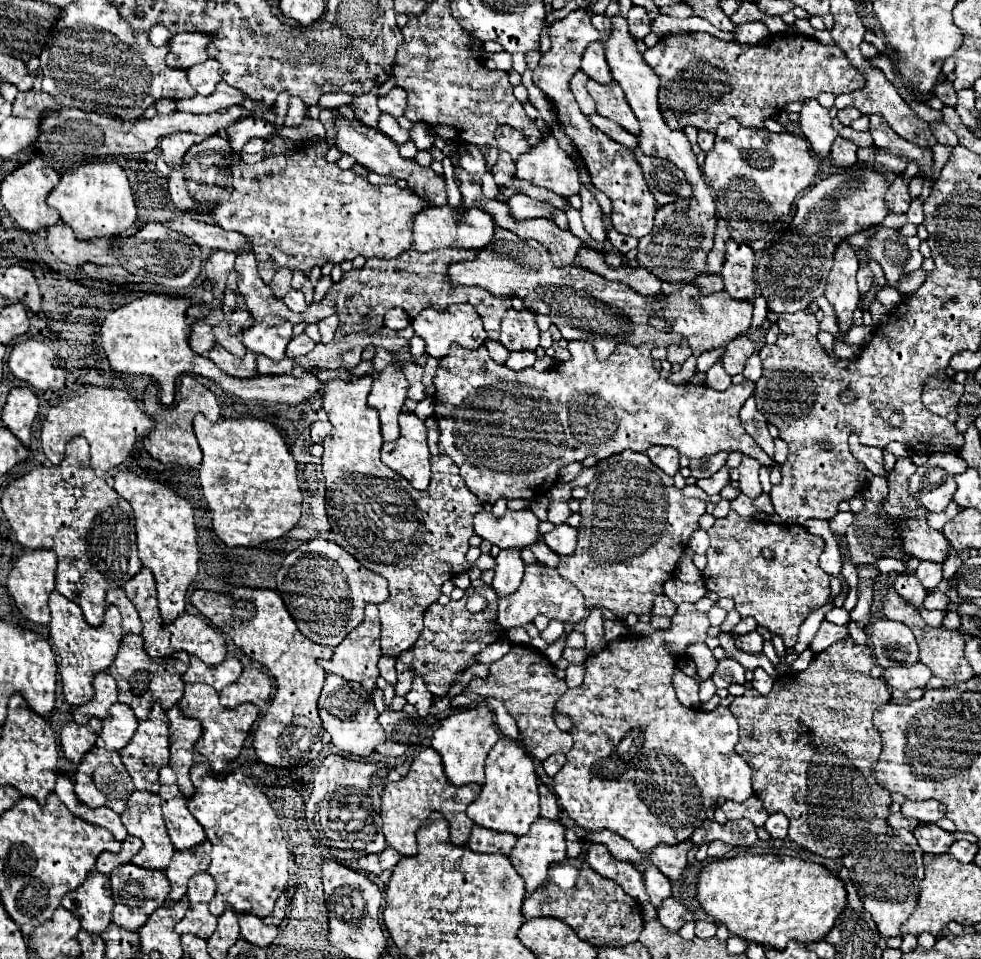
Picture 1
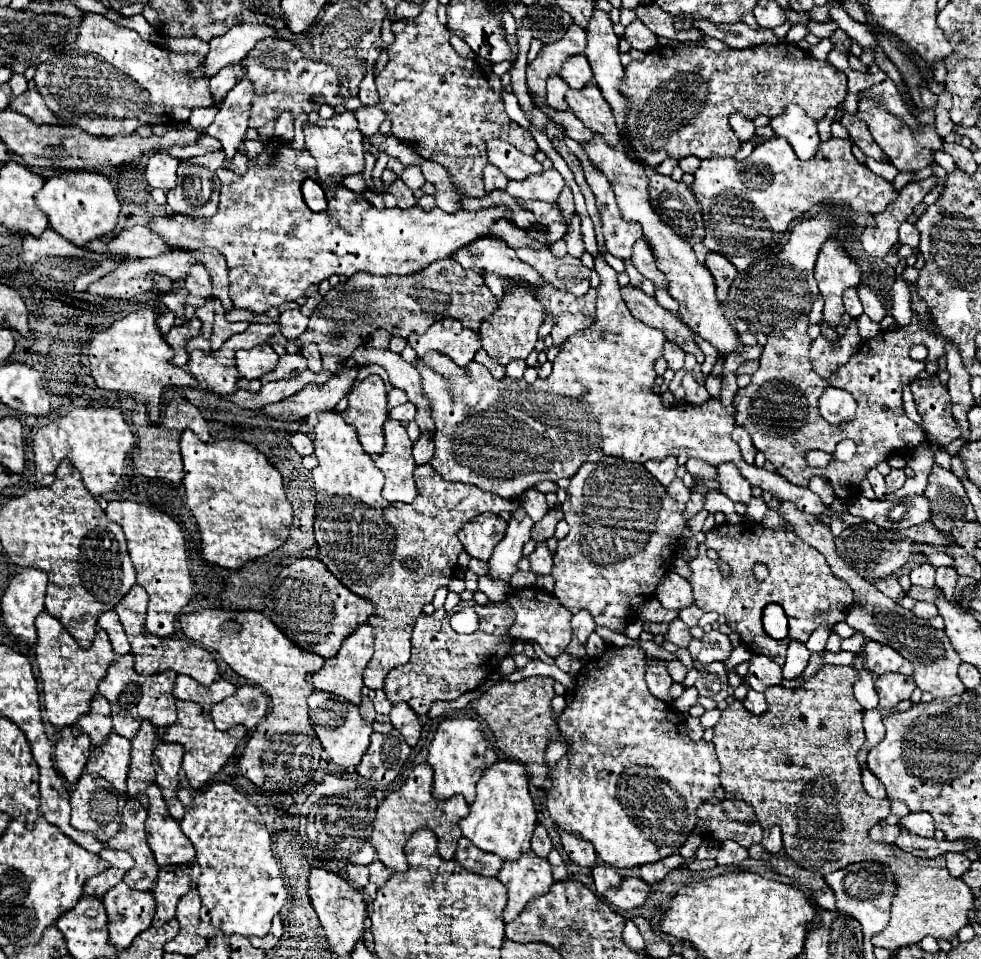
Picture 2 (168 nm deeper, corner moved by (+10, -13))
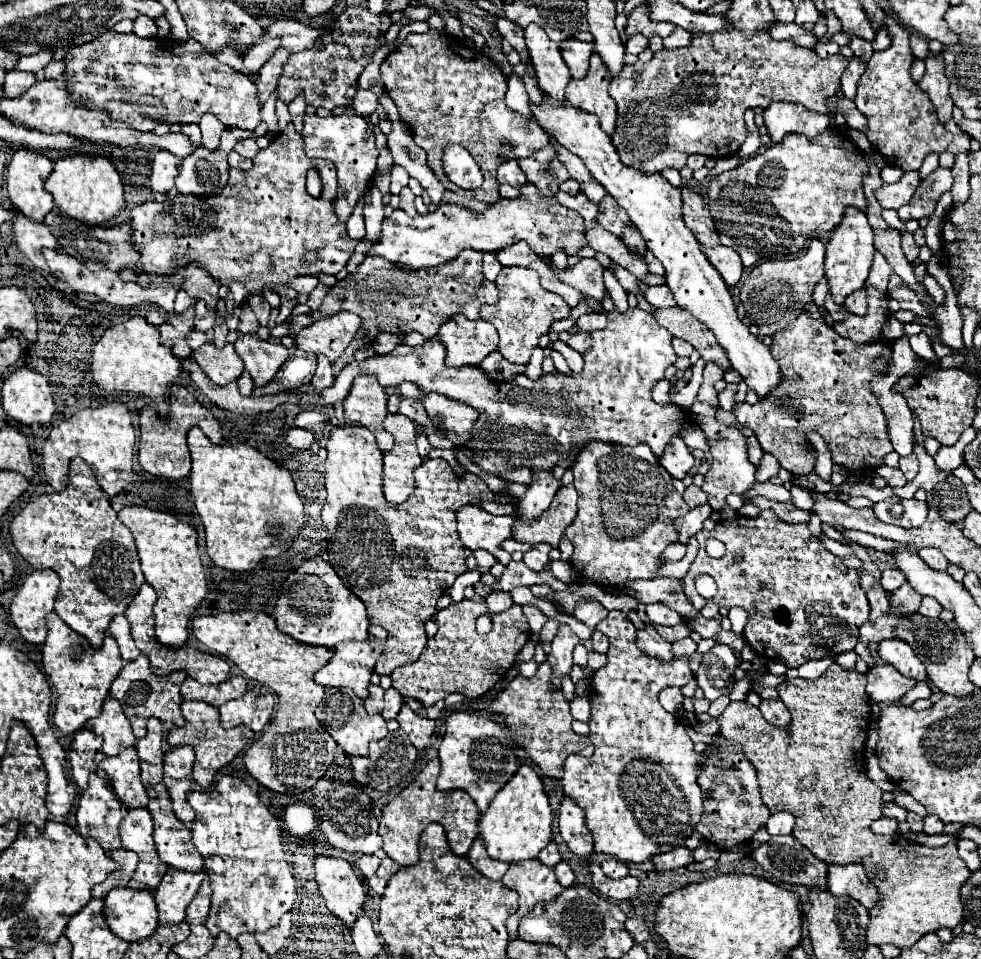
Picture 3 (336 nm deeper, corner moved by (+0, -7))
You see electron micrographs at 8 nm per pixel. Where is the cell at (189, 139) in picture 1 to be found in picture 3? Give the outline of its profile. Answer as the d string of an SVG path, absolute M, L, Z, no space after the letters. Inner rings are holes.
M168 150L156 152L154 162L152 162L150 182L148 182L154 192L168 192L174 188L174 180L178 176L178 162L180 158L176 158Z

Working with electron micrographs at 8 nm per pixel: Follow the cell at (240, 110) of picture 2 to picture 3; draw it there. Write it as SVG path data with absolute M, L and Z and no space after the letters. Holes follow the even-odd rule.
M276 50L274 56L262 66L262 70L258 72L258 100L260 104L264 104L268 100L268 96L274 92L276 84L278 84L278 76L282 74L282 64L288 60L290 52L288 50Z

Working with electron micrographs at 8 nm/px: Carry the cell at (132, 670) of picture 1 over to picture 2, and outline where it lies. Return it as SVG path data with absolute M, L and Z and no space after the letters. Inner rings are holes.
M124 654L116 658L108 674L98 686L98 692L110 702L112 708L112 720L114 720L114 732L132 740L140 728L142 720L152 722L156 728L166 728L176 722L176 698L172 696L176 674L172 670L152 676L142 676L134 670L134 654Z

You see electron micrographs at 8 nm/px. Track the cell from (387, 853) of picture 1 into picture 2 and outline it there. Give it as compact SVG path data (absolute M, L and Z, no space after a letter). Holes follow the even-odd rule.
M372 862L370 866L370 882L374 882L376 886L382 886L390 876L392 876L392 870L390 868L386 868L382 862Z

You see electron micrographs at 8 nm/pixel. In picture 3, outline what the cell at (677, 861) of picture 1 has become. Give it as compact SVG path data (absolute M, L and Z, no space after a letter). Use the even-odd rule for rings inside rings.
M676 848L676 850L670 850L666 854L656 854L652 858L652 864L656 870L676 870L676 868L682 868L682 866L688 866L690 862L694 862L694 856L688 848Z

